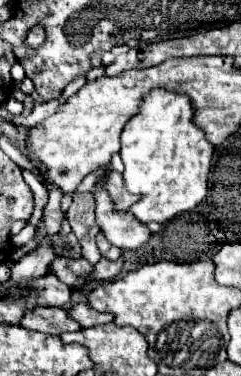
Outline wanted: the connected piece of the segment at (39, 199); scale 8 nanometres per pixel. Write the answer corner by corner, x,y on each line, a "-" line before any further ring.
29,171
22,172
24,181
30,186
34,197
34,210
32,216
27,221
34,226
37,226
43,213
44,206
48,201
48,191
46,187

